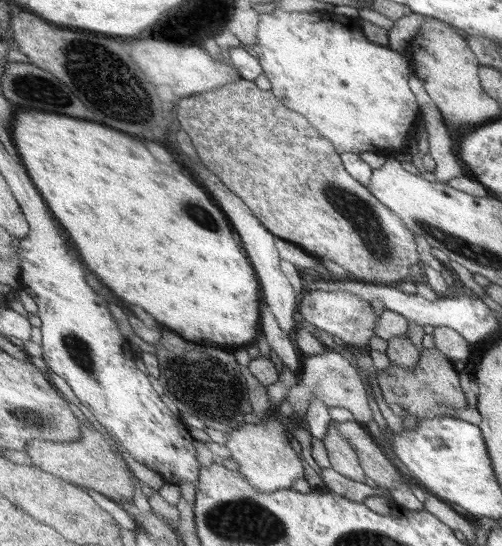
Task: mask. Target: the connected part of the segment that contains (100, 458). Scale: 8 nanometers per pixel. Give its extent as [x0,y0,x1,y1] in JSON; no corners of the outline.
[26,417,136,503]

